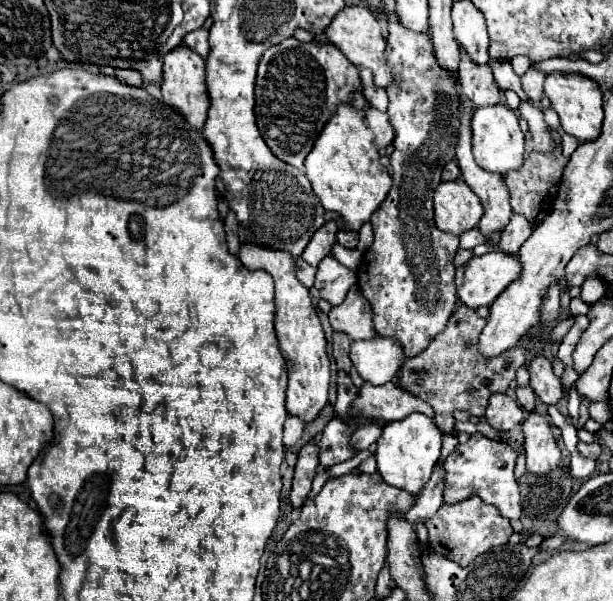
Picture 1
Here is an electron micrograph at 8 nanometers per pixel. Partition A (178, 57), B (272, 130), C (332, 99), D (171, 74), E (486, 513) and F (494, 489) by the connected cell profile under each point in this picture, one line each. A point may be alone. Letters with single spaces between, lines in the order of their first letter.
A D
B C
E
F

